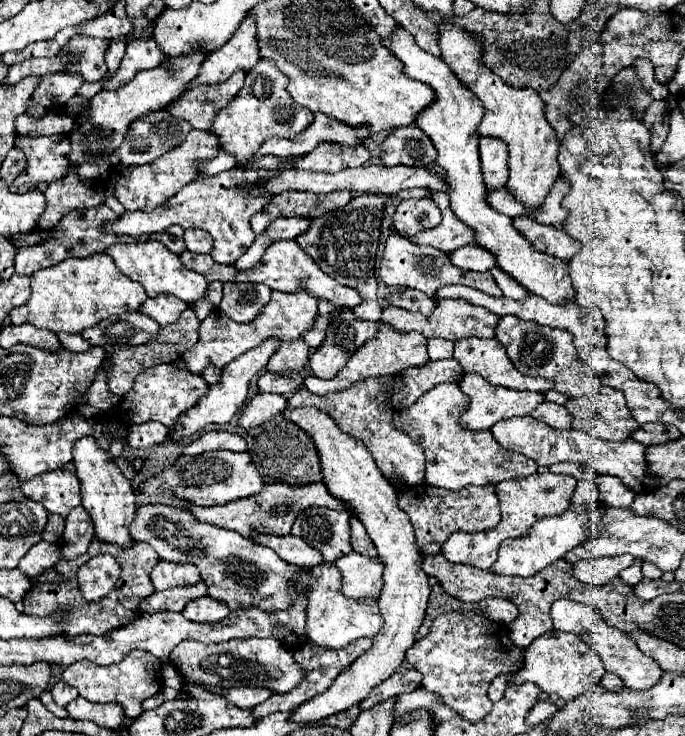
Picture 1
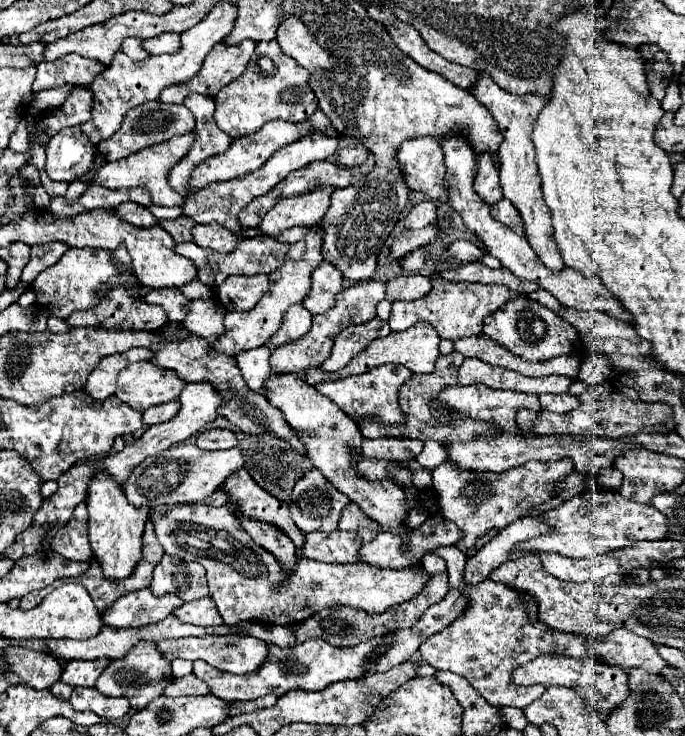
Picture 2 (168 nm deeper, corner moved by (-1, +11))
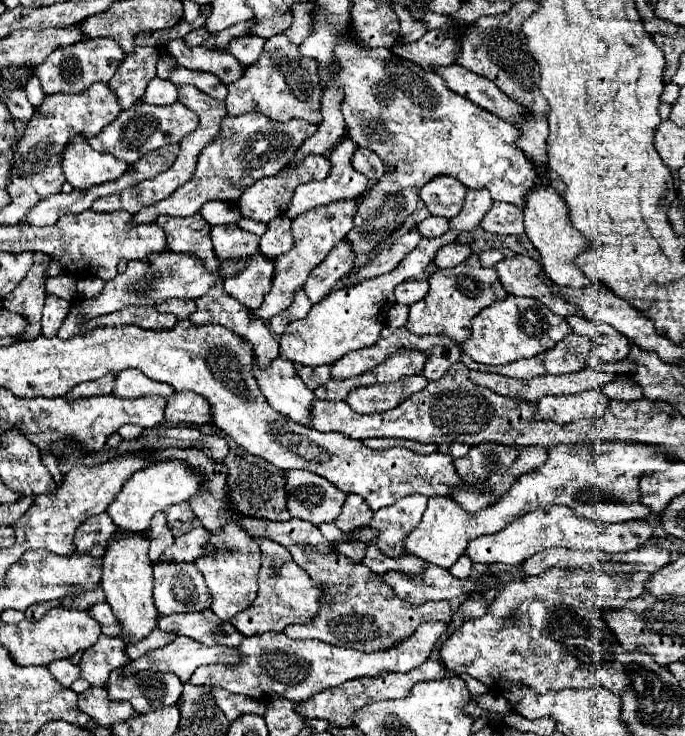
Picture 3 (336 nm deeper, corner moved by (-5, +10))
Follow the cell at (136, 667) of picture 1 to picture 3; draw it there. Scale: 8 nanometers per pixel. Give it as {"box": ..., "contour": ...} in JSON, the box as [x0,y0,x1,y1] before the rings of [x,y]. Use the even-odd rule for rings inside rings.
{"box":[108,670,182,714],"contour":[[[114,670],[108,678],[108,694],[110,700],[116,702],[130,702],[138,714],[148,714],[162,706],[174,706],[182,694],[182,682],[176,674],[162,674],[162,672],[140,672],[130,678],[120,676],[122,670]]]}

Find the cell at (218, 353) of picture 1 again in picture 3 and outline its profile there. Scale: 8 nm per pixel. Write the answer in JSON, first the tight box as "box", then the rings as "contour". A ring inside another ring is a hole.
{"box":[254,198,356,320],"contour":[[[352,198],[352,200],[340,200],[340,202],[326,204],[326,206],[318,206],[318,208],[308,210],[308,212],[304,212],[298,218],[292,220],[294,248],[274,260],[276,276],[272,280],[272,290],[270,290],[270,294],[266,294],[262,306],[254,312],[256,318],[270,320],[274,314],[280,314],[282,310],[286,310],[292,304],[294,292],[304,286],[304,282],[310,276],[310,272],[328,256],[328,252],[342,238],[346,238],[348,230],[352,230],[354,214],[356,214],[356,200]]]}

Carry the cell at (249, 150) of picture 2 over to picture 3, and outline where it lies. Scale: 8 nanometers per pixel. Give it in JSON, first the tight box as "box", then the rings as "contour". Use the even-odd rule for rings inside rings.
{"box":[128,112,304,226],"contour":[[[248,112],[248,114],[240,114],[240,116],[224,116],[222,124],[220,124],[220,134],[214,138],[214,142],[210,142],[198,156],[198,166],[194,176],[180,186],[172,196],[164,198],[162,202],[156,202],[156,206],[146,206],[142,208],[138,214],[132,216],[132,222],[128,222],[128,226],[140,226],[140,224],[152,224],[156,222],[158,216],[192,216],[196,212],[200,212],[200,206],[204,206],[210,200],[224,200],[224,202],[238,202],[240,194],[252,186],[256,180],[264,178],[264,176],[274,176],[276,172],[280,172],[290,158],[296,154],[298,146],[302,146],[304,142],[304,120],[288,120],[288,122],[272,122],[268,116],[260,114],[260,112]]]}

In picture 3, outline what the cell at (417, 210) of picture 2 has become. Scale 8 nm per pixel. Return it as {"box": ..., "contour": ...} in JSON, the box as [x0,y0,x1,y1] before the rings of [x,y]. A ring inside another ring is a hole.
{"box":[418,216,448,238],"contour":[[[430,216],[426,218],[420,226],[418,226],[418,232],[422,236],[428,236],[428,238],[436,238],[436,236],[442,236],[448,232],[448,220],[446,218],[440,218],[440,216]]]}

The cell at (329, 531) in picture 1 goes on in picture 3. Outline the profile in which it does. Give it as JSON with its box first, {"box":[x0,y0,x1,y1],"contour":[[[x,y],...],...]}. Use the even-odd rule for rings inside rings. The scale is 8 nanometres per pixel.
{"box":[284,470,348,526],"contour":[[[286,470],[284,488],[290,516],[306,520],[314,526],[334,522],[348,496],[322,476],[308,470]]]}

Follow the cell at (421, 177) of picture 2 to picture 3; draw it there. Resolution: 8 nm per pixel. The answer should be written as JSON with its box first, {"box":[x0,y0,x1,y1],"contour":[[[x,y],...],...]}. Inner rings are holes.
{"box":[420,176,466,218],"contour":[[[438,176],[420,190],[420,198],[434,216],[454,218],[464,204],[466,188],[452,176]]]}

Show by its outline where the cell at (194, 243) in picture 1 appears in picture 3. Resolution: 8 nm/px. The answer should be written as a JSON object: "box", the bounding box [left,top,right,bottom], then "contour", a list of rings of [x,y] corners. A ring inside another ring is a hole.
{"box":[212,226,258,260],"contour":[[[214,226],[212,228],[214,252],[222,260],[240,260],[258,252],[258,236],[240,230],[238,226]]]}

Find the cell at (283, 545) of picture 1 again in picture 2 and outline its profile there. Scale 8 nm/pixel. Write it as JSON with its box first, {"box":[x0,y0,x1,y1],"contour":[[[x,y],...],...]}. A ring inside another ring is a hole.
{"box":[300,531,362,563],"contour":[[[334,531],[334,533],[306,533],[304,547],[300,547],[302,557],[324,561],[324,563],[356,563],[356,555],[362,541],[358,533]]]}

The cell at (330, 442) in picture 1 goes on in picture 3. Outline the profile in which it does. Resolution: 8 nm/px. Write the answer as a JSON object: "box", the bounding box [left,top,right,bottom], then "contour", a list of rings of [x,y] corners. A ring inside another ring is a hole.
{"box":[252,358,314,426],"contour":[[[276,358],[272,366],[260,370],[260,366],[256,366],[256,360],[254,360],[252,368],[264,398],[274,406],[274,410],[278,410],[280,414],[286,414],[288,418],[304,426],[310,426],[308,410],[314,400],[314,394],[298,378],[294,364],[288,360]]]}

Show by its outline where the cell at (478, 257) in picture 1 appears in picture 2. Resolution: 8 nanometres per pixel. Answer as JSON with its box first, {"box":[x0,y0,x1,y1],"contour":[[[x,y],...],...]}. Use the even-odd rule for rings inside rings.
{"box":[448,241,484,263],"contour":[[[454,241],[448,247],[448,255],[452,255],[454,259],[458,259],[462,263],[474,263],[474,261],[482,259],[484,251],[480,247],[476,247],[474,243],[470,243],[470,241]]]}

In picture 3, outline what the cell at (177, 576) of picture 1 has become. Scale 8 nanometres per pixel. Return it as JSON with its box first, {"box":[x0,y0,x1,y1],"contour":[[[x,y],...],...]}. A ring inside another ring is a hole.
{"box":[154,564,210,614],"contour":[[[194,564],[154,566],[154,604],[160,614],[198,612],[210,608],[210,594]]]}

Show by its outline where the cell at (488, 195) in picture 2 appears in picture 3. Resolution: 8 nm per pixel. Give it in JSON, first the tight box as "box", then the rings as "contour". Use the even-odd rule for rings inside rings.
{"box":[280,190,492,366],"contour":[[[468,190],[466,192],[466,202],[462,206],[462,212],[450,220],[450,230],[448,234],[440,238],[422,238],[420,244],[392,270],[390,274],[366,280],[362,284],[350,286],[350,288],[340,288],[328,294],[324,302],[318,302],[312,306],[308,312],[308,318],[296,320],[284,330],[280,336],[280,356],[294,362],[296,366],[320,366],[320,364],[334,364],[338,358],[352,350],[360,350],[364,346],[372,346],[380,330],[386,324],[386,310],[390,310],[394,302],[394,288],[410,278],[418,278],[424,274],[426,266],[434,260],[434,254],[438,248],[454,242],[462,232],[468,232],[480,224],[480,220],[486,216],[488,208],[492,206],[492,198],[488,190]],[[380,310],[382,310],[382,326],[380,326]]]}

